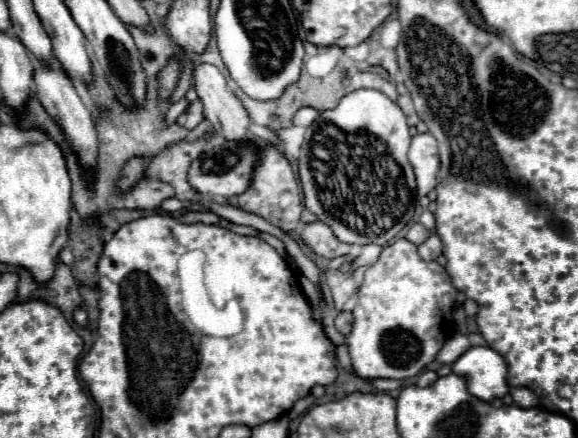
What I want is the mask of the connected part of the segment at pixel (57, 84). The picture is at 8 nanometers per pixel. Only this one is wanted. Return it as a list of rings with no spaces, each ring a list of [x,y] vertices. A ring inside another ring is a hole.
[[[39,63],[33,75],[35,81],[35,93],[39,97],[39,101],[43,103],[43,107],[47,109],[49,115],[53,115],[57,119],[57,123],[63,127],[71,147],[75,153],[81,153],[81,161],[85,161],[85,165],[93,165],[93,153],[97,153],[97,131],[93,125],[93,117],[87,111],[87,107],[83,105],[81,97],[77,95],[71,77],[65,73],[65,69],[61,67],[51,67],[49,63]]]

